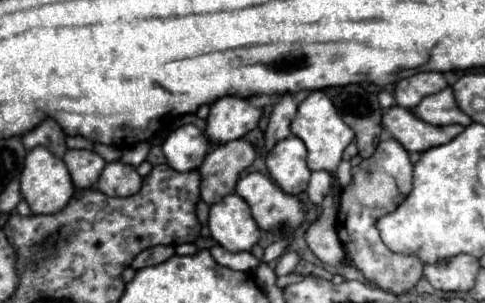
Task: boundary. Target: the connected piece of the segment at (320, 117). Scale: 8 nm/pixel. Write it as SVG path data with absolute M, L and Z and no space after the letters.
M314 91L310 93L300 105L298 105L298 115L292 121L292 133L304 141L306 149L308 149L308 167L312 171L324 169L328 173L336 171L338 163L342 161L342 153L344 149L350 145L350 141L354 139L354 131L338 117L336 107L332 105L332 101L326 97L324 91Z

